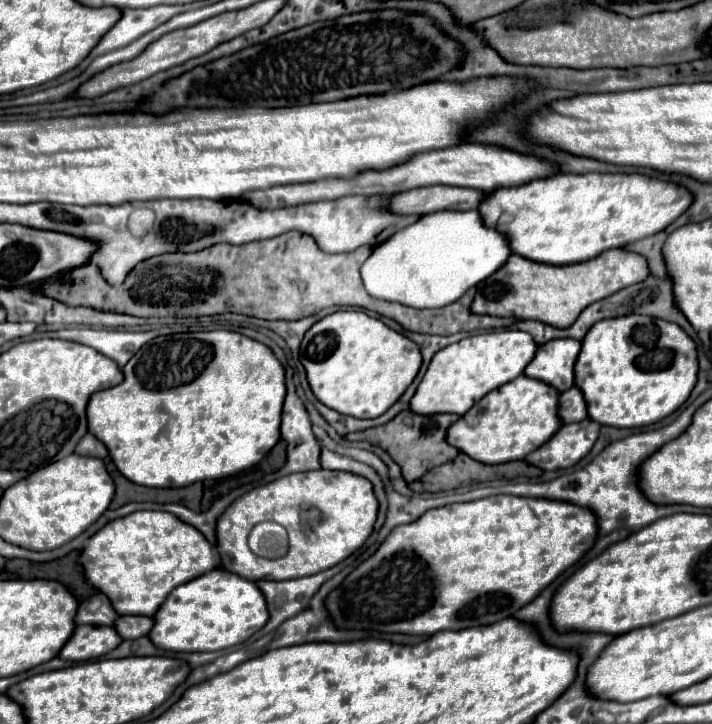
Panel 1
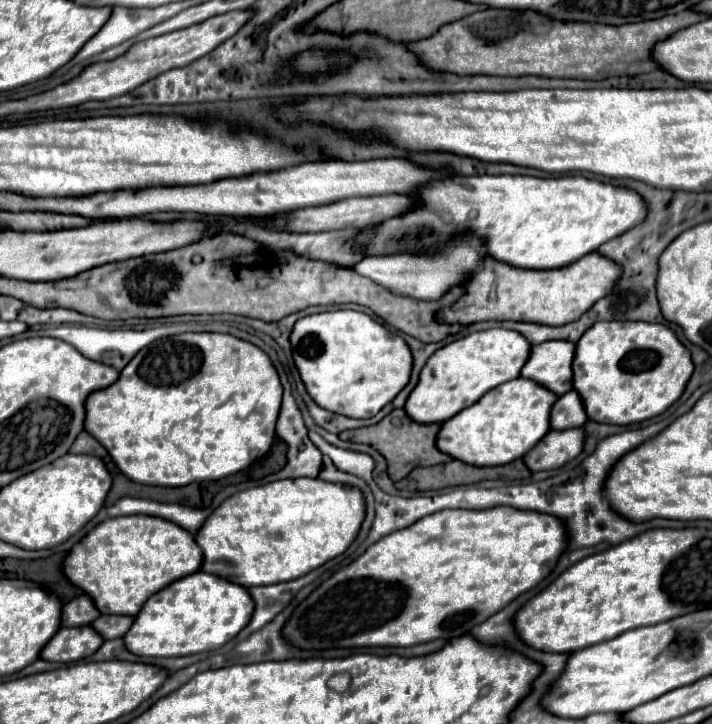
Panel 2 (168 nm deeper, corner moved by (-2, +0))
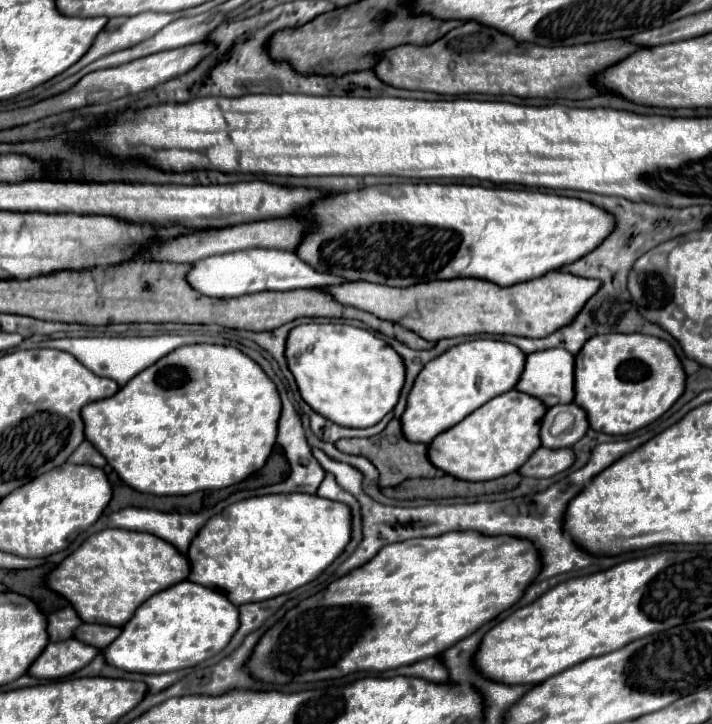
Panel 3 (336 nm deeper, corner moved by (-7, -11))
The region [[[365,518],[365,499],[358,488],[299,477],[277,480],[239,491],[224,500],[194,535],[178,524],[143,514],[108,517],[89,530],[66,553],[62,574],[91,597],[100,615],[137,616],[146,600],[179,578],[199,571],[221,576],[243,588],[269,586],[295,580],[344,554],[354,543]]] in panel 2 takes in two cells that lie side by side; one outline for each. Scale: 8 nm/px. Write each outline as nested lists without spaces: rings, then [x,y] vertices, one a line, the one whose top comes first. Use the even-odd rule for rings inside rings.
[[[299,477],[277,480],[239,491],[224,500],[194,534],[203,551],[202,572],[221,576],[243,588],[269,586],[295,580],[344,554],[354,543],[365,518],[365,499],[358,488]]]
[[[143,514],[121,517],[108,517],[92,530],[89,530],[77,544],[66,553],[62,563],[62,574],[77,588],[91,597],[100,615],[137,616],[146,600],[156,592],[179,578],[194,574],[203,563],[203,551],[194,535],[178,524],[156,516]]]

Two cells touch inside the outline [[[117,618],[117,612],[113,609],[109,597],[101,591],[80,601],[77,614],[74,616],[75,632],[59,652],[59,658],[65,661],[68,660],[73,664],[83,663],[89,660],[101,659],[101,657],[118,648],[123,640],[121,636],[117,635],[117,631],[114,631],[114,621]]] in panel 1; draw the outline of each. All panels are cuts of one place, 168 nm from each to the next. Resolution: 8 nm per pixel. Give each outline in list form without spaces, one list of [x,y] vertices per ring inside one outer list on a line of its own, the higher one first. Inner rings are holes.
[[[101,591],[78,603],[78,611],[74,616],[76,625],[93,625],[114,627],[118,618],[109,597]]]
[[[76,625],[73,636],[59,652],[59,658],[71,663],[101,659],[118,648],[123,640],[114,627]]]

